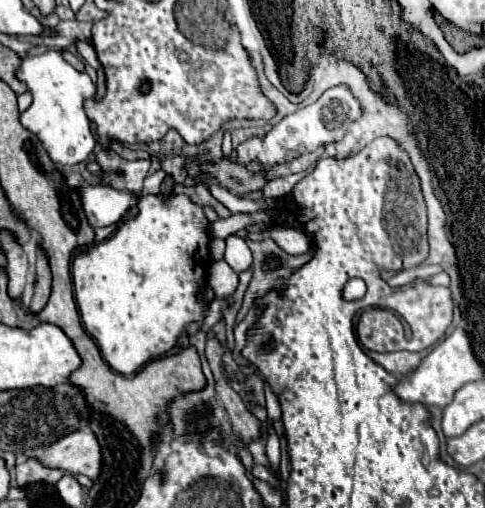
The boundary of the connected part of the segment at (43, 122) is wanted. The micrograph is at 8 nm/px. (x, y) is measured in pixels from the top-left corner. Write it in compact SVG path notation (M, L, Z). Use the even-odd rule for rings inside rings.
M49 50L23 58L21 80L27 84L33 96L33 104L19 116L21 124L41 140L55 164L75 166L79 162L87 162L89 154L93 154L93 148L97 146L97 140L91 134L91 122L83 106L87 98L95 96L95 84L87 72L75 70L63 60L59 52Z

